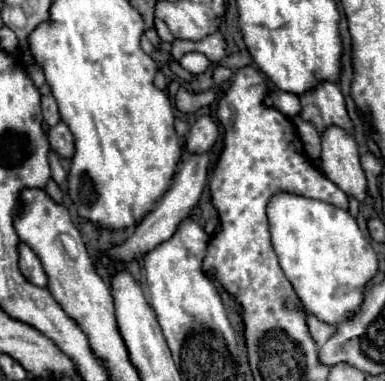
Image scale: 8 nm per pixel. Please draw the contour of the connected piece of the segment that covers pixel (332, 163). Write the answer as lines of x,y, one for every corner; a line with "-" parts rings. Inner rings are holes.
327,126
321,132
321,170
345,194
357,200
365,198
367,180
359,162
353,136
339,126

